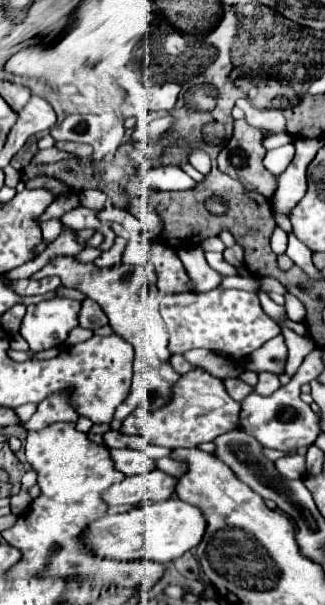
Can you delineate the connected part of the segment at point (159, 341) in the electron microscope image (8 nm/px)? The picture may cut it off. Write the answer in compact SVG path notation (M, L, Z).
M58 257L52 259L50 265L34 273L34 280L48 277L48 275L58 275L62 279L62 285L80 289L84 295L94 299L104 313L110 319L110 325L114 333L122 335L134 345L136 359L134 359L134 381L132 381L132 393L130 397L136 399L136 405L140 405L140 389L146 389L148 401L146 407L158 409L164 405L170 397L170 385L180 377L172 367L170 367L170 351L168 351L168 333L162 317L158 311L150 307L142 307L138 293L148 287L148 283L154 283L154 273L146 265L116 265L110 269L98 269L94 263L82 265L74 257Z

